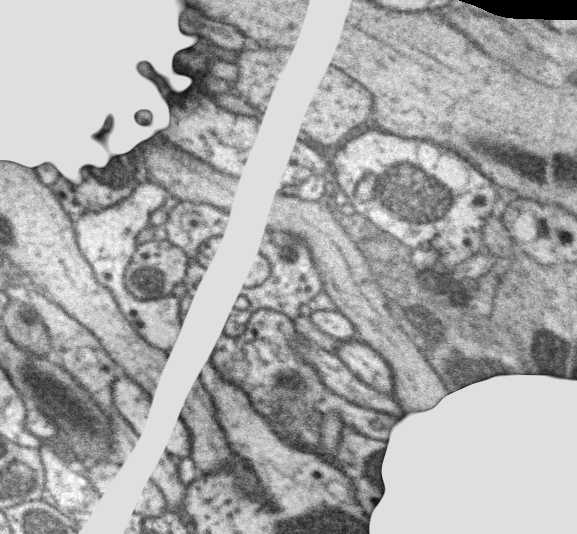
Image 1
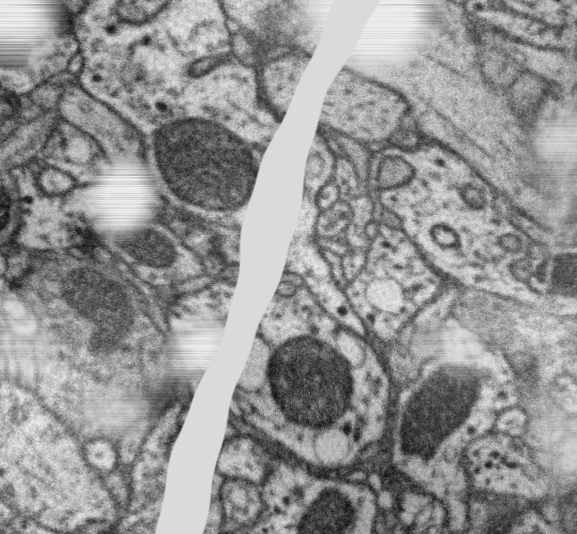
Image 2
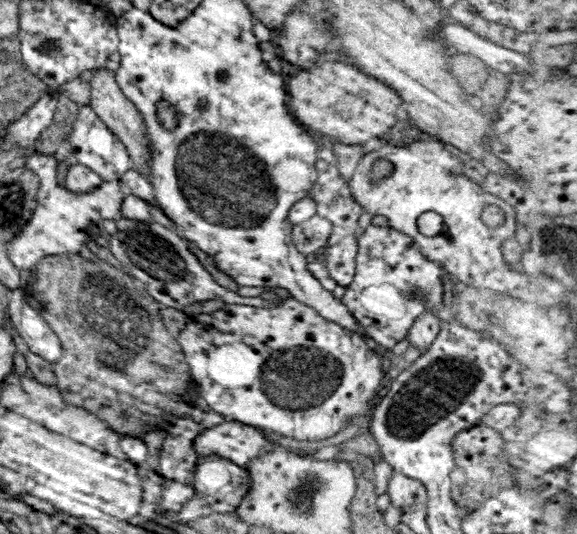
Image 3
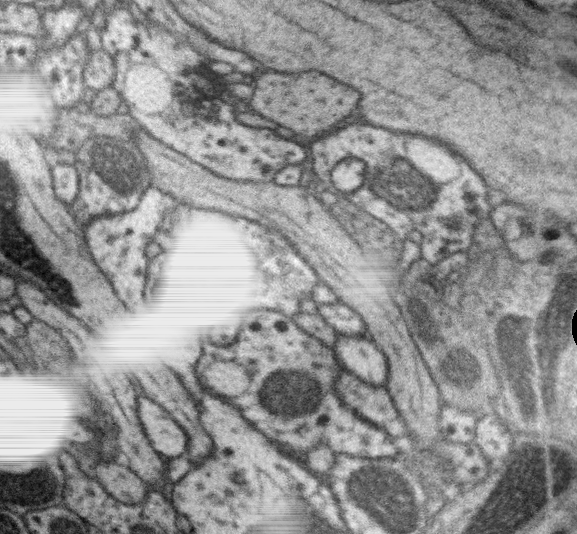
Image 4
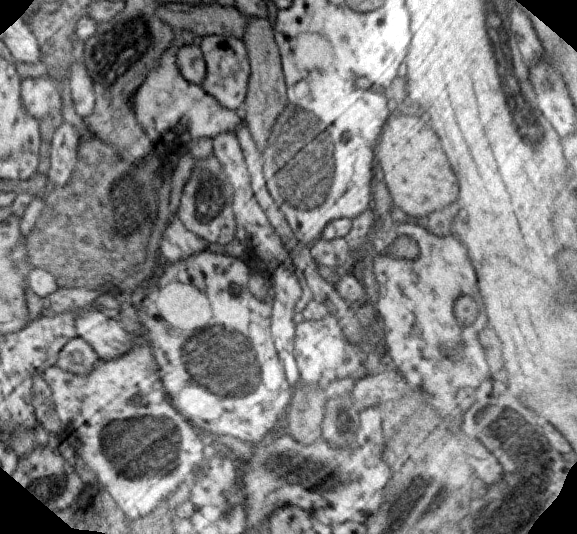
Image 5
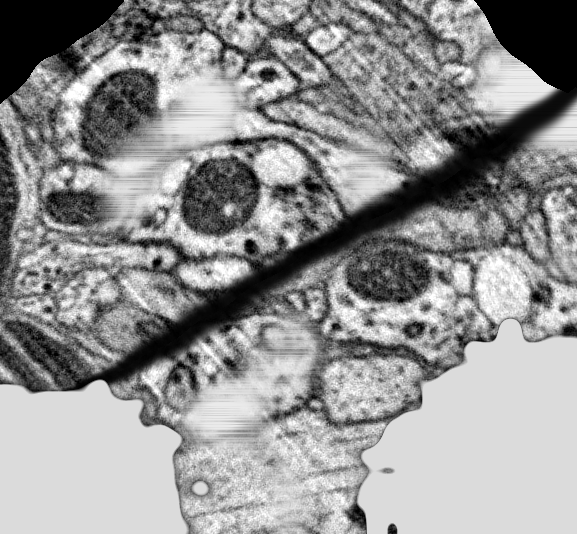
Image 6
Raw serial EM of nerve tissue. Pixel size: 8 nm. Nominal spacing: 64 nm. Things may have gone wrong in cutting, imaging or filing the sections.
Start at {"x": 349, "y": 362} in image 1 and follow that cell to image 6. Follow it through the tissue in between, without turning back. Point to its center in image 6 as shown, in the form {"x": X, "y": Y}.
{"x": 212, "y": 275}

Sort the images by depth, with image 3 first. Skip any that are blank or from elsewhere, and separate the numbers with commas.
3, 2, 5, 6, 4, 1

